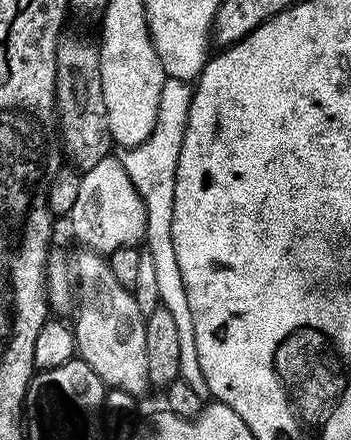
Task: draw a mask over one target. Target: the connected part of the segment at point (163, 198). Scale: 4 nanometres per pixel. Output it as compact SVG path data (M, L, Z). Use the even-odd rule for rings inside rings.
M165 77L162 83L162 99L159 100L158 105L158 119L154 123L154 131L150 133L150 139L132 149L123 150L119 154L119 159L145 205L146 247L150 251L150 255L154 255L154 280L158 282L160 303L162 308L170 311L170 315L173 316L174 323L178 327L178 340L180 340L182 354L180 377L186 383L190 383L190 387L194 387L194 391L199 397L207 398L209 391L206 375L202 375L202 363L198 363L198 347L194 343L194 318L190 316L190 302L186 299L186 287L182 287L182 271L178 271L178 258L174 255L174 235L170 235L170 227L174 223L174 183L178 171L178 155L182 155L182 139L186 139L186 123L190 115L193 92L193 86L189 82Z

